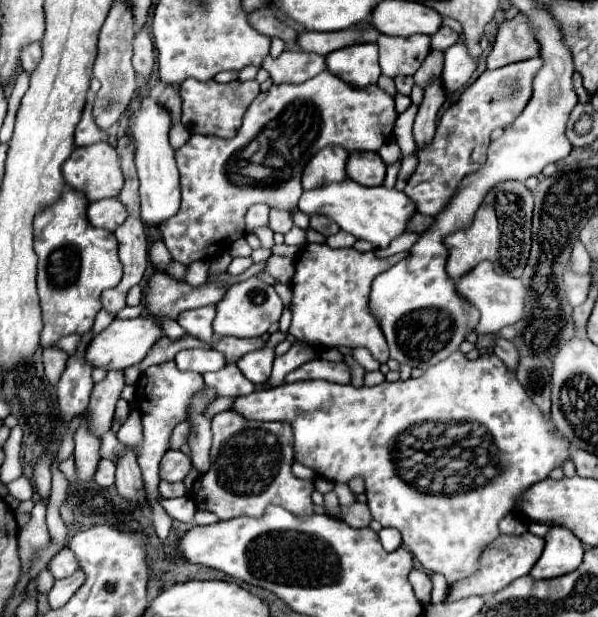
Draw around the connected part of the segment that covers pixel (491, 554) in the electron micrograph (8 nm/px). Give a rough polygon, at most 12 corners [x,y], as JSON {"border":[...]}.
{"border":[[498,535],[448,599],[498,593],[528,575],[544,539]]}

